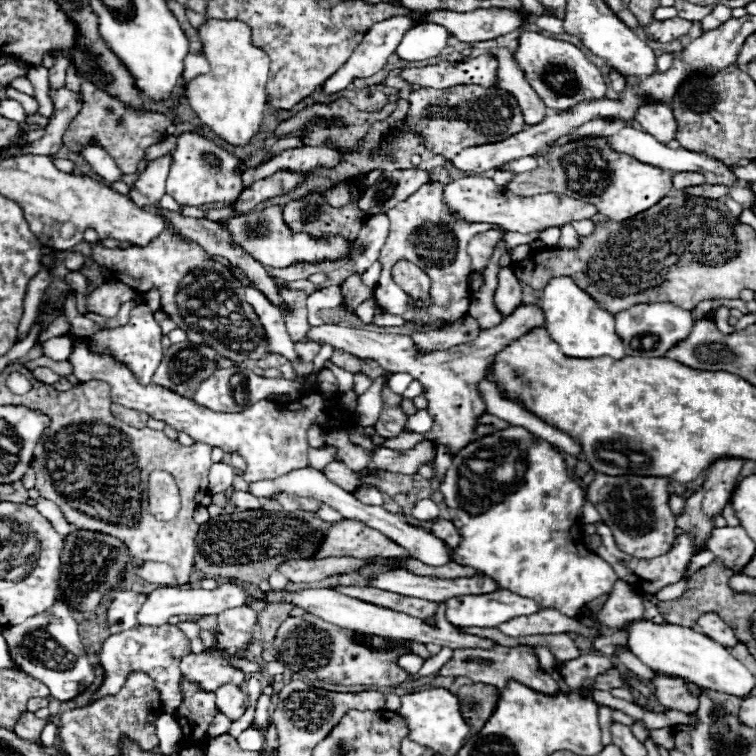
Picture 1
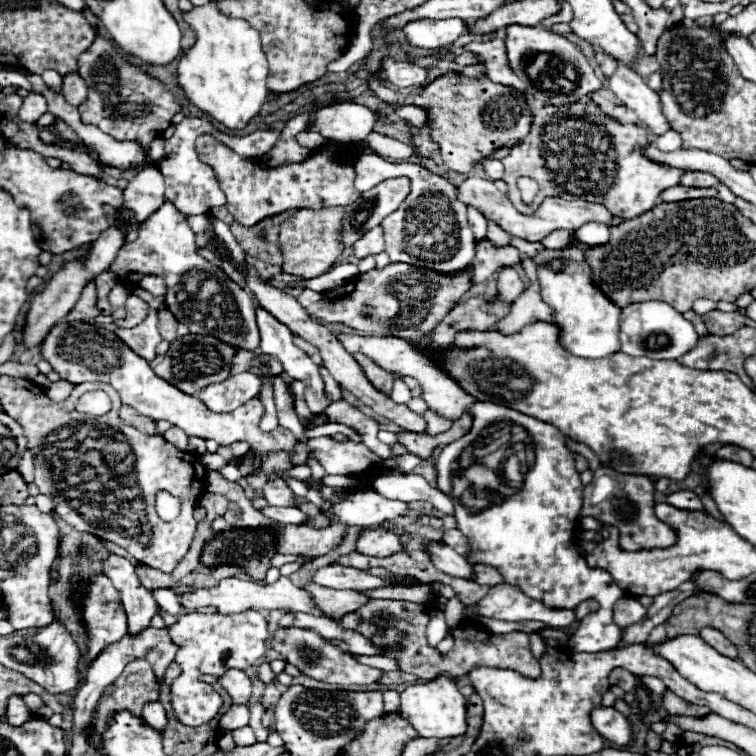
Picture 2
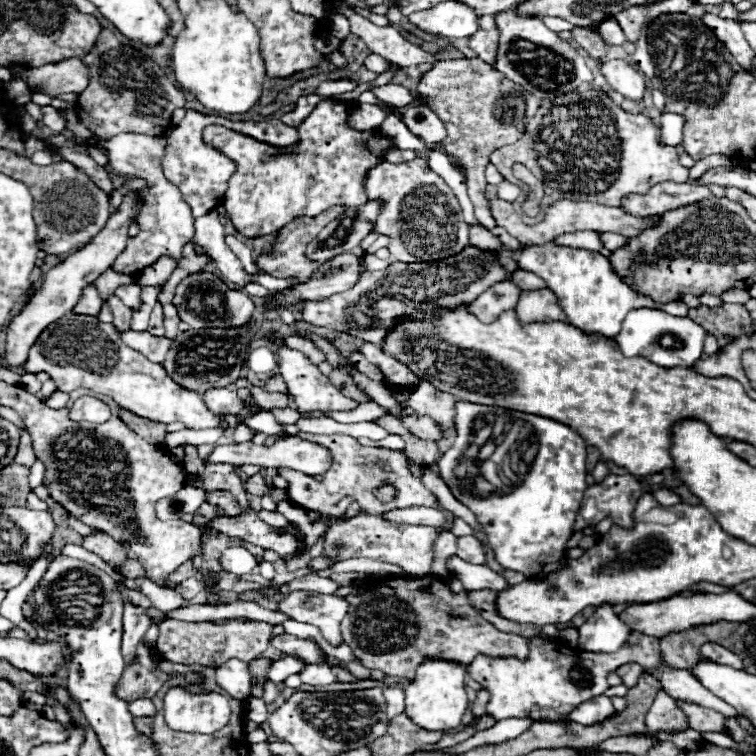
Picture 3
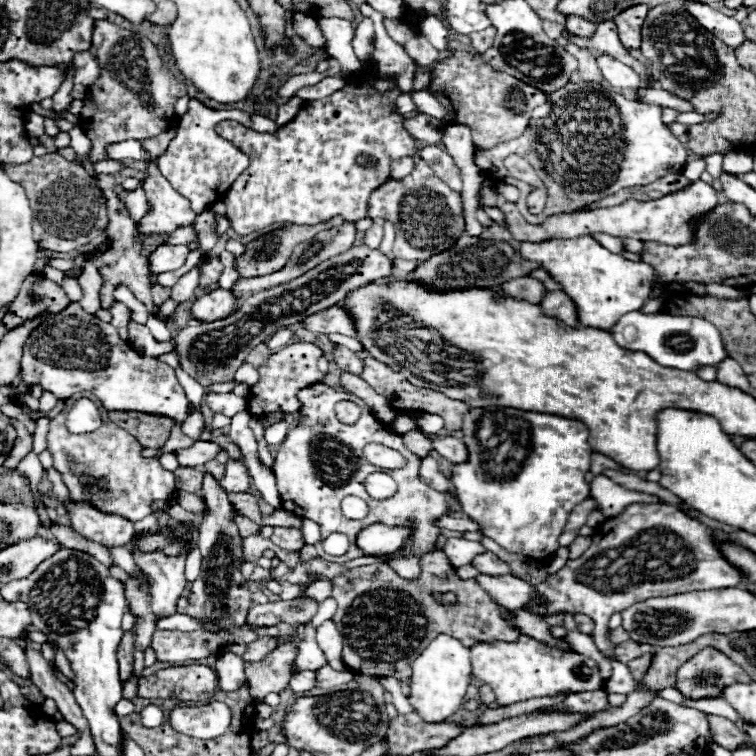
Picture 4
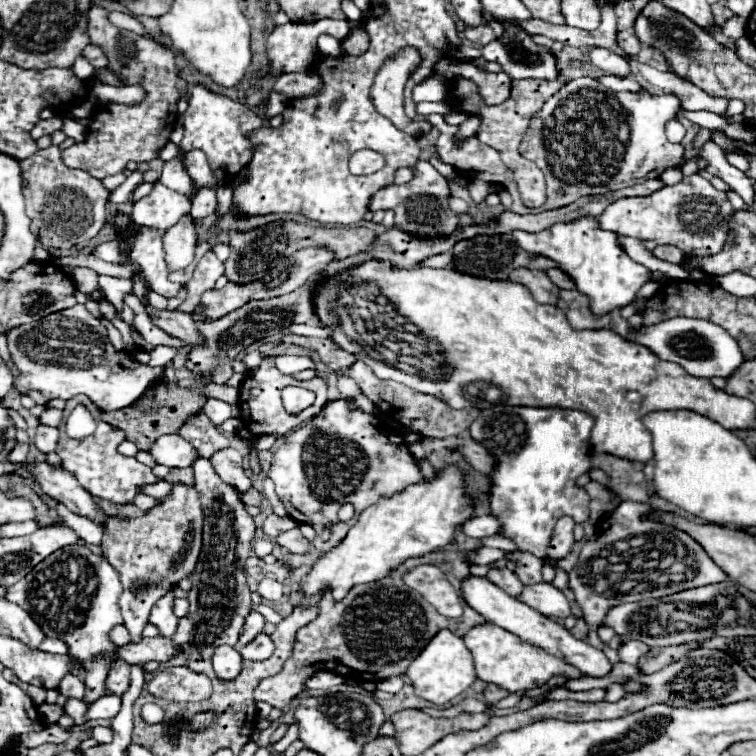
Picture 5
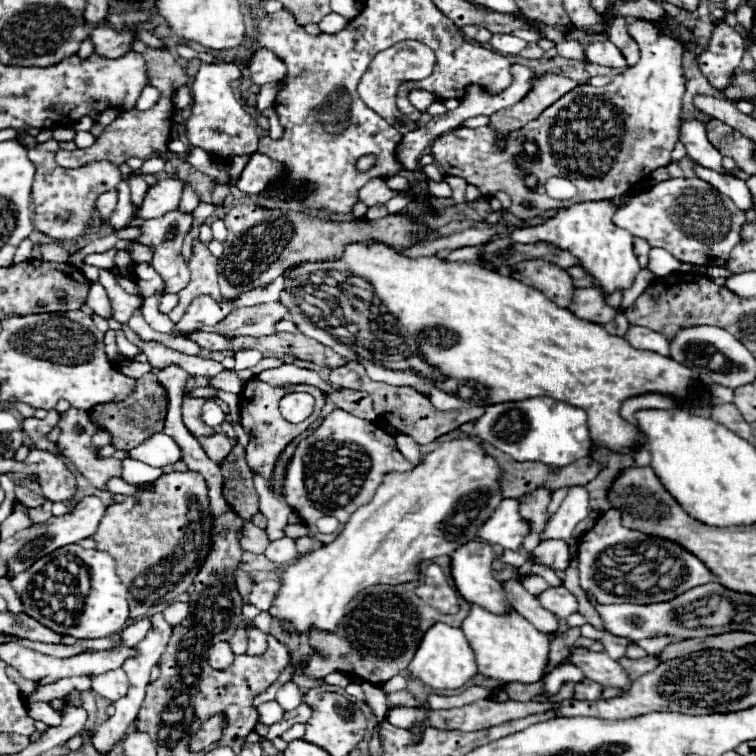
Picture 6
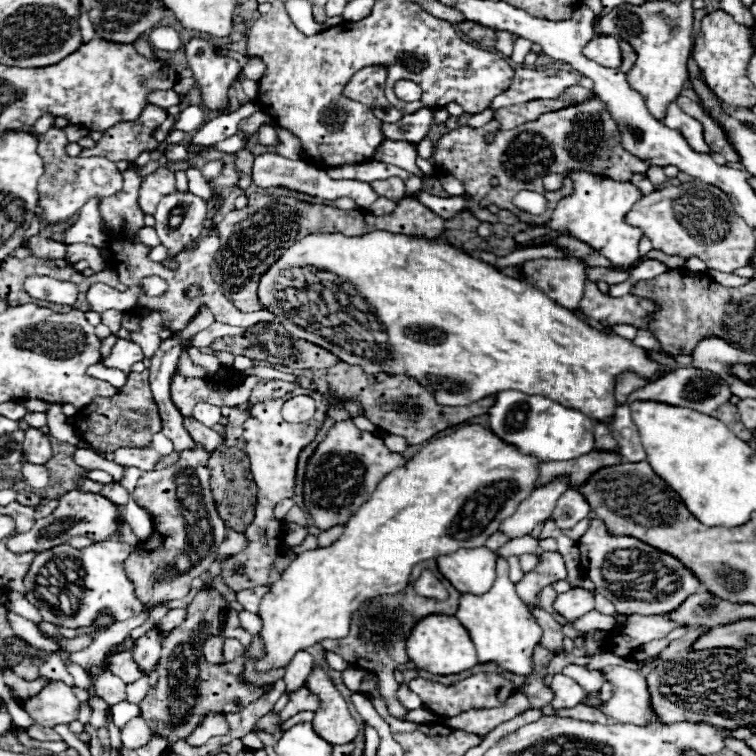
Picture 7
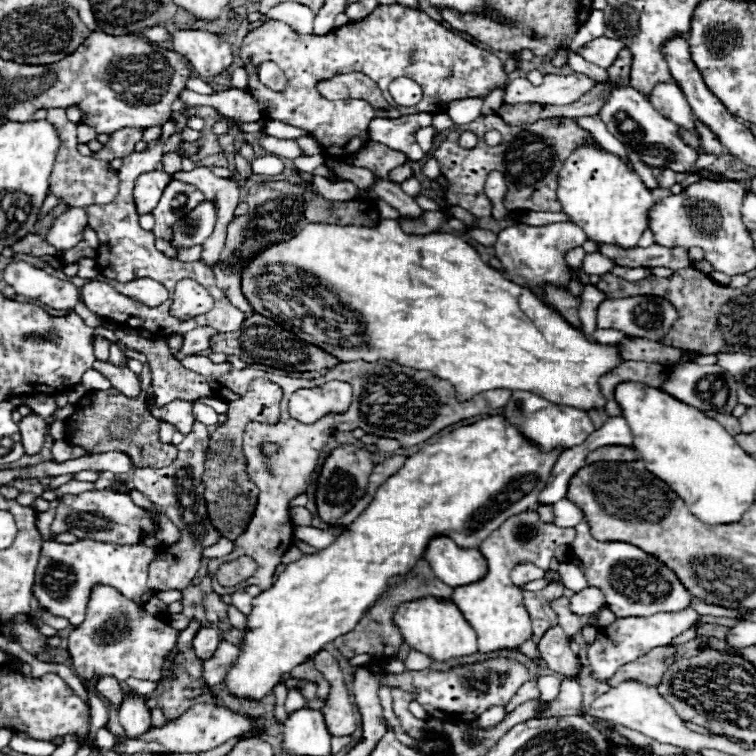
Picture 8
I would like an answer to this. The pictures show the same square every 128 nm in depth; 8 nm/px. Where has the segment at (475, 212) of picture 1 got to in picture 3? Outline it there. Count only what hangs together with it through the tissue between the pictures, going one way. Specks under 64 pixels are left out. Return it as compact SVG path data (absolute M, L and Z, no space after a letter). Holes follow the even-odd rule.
M494 198L490 200L490 206L492 206L492 216L496 220L498 226L506 228L506 232L510 236L514 236L520 244L524 246L534 246L534 244L546 244L546 242L552 242L554 238L558 238L558 234L566 234L566 232L582 232L582 230L594 230L594 232L616 232L616 234L622 234L622 236L628 236L632 238L634 234L640 234L642 230L648 230L650 226L654 226L654 216L634 216L630 212L626 212L624 208L620 206L600 206L600 204L594 204L594 202L572 202L572 200L560 200L560 202L554 202L548 210L546 210L546 216L540 224L534 224L534 226L526 226L520 216L516 214L512 202L506 202L506 200L500 200L500 198Z

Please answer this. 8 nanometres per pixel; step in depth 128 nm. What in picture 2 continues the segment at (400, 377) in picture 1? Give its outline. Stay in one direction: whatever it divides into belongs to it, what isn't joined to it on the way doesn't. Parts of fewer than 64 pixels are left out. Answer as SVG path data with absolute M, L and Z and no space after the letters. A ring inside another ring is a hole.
M394 380L394 386L392 386L392 392L390 392L390 398L392 398L394 402L398 402L398 404L406 404L406 402L412 398L412 394L410 394L408 386L406 386L402 380Z

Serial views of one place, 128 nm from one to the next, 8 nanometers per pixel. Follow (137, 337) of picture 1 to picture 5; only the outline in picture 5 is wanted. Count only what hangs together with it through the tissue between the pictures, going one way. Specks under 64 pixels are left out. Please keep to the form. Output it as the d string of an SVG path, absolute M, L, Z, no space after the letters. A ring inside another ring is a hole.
M140 226L130 238L128 238L128 250L124 254L124 262L134 262L142 270L142 278L156 290L158 294L172 298L176 296L184 284L170 282L168 280L168 266L164 260L164 246L162 246L164 232L156 228ZM156 346L156 350L150 354L150 362L148 366L164 366L166 362L170 362L176 356L176 348L170 346Z

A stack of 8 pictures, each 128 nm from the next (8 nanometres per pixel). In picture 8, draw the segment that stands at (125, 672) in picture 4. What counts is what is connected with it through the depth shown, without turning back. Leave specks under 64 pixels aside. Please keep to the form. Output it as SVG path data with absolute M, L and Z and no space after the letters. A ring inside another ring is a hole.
M104 676L102 680L98 680L96 690L112 704L120 704L124 700L124 688L122 688L122 684L116 678Z

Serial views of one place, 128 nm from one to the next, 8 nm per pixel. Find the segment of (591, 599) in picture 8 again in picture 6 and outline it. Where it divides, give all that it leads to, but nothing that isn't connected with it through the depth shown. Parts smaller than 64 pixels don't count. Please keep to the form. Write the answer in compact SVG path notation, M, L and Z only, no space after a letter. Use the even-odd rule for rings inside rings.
M560 586L560 588L548 588L546 592L542 592L538 596L538 600L540 600L540 604L546 610L556 614L558 618L568 618L570 614L578 612L578 600L576 600L576 596L570 590L566 590L564 586Z

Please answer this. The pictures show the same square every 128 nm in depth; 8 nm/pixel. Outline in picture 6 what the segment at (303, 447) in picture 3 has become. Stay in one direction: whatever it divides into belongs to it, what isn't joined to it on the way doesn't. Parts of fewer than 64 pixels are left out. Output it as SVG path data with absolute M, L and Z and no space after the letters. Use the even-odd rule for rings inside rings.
M156 432L140 446L128 450L128 458L140 460L152 468L162 468L166 464L174 464L182 460L182 452L180 446L170 436L166 436L164 432Z

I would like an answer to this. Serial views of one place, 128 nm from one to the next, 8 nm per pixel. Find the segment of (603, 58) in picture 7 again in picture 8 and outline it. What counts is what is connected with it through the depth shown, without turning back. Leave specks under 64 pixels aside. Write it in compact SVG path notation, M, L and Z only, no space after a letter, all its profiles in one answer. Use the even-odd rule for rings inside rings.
M600 36L600 38L596 38L596 40L592 40L592 42L584 44L584 46L580 46L580 48L578 48L578 54L580 54L584 60L596 64L596 66L608 68L608 66L614 64L614 60L616 60L616 56L618 56L618 52L620 52L622 48L624 48L624 44L622 44L620 40Z

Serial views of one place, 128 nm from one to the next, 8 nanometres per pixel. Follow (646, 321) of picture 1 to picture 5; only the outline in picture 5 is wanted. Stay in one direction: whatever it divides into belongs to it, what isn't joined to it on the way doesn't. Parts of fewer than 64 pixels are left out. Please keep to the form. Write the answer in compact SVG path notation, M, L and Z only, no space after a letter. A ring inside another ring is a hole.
M612 314L610 330L624 336L626 340L638 342L646 348L650 348L658 358L680 364L688 374L700 376L700 378L730 378L738 366L742 366L744 354L738 342L720 326L708 320L698 318L670 318L664 322L658 322L654 326L642 326L640 334L628 334L628 322L620 314Z

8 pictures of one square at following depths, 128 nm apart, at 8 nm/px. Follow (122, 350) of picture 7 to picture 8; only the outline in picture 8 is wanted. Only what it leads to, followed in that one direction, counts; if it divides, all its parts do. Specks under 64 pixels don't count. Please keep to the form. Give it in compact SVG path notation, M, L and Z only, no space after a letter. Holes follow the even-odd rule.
M96 360L92 368L98 370L102 376L106 376L106 378L110 380L110 384L112 384L114 390L118 390L118 392L122 392L122 394L126 394L126 396L130 396L130 398L140 396L138 378L134 376L134 372L128 370L126 362L124 362L122 368L116 368L116 366L112 366L110 362L100 362L100 360Z

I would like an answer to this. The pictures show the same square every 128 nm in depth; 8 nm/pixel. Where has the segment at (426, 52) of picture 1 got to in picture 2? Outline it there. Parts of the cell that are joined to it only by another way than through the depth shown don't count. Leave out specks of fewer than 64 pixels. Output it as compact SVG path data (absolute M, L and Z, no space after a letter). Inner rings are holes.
M420 18L420 20L408 22L404 32L410 44L426 50L436 50L436 48L450 46L454 40L458 40L458 36L466 34L468 24L460 18L448 18L448 20Z

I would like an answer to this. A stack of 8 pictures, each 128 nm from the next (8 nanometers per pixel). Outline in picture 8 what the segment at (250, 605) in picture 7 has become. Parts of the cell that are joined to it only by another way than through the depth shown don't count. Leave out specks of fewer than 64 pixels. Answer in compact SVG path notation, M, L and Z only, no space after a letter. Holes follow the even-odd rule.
M249 586L246 588L242 588L242 590L238 590L238 592L234 592L232 594L232 606L234 608L238 608L242 614L250 614L250 602L252 602L252 598L256 598L258 594L260 594L261 590L258 586Z

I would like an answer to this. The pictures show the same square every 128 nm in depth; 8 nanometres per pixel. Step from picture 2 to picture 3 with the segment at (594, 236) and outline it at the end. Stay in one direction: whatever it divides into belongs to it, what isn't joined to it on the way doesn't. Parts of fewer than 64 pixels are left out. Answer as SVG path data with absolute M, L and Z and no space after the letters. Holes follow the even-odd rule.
M602 232L602 242L608 250L616 250L618 246L624 246L626 244L626 238L622 238L620 234L612 234L612 232Z

